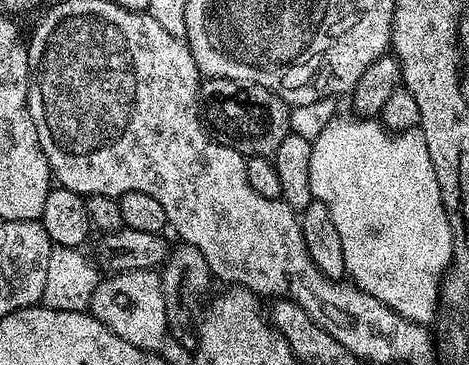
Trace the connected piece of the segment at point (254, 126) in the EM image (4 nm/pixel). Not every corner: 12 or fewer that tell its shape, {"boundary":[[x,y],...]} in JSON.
{"boundary":[[203,79],[200,119],[219,144],[273,157],[291,109],[259,84]]}

